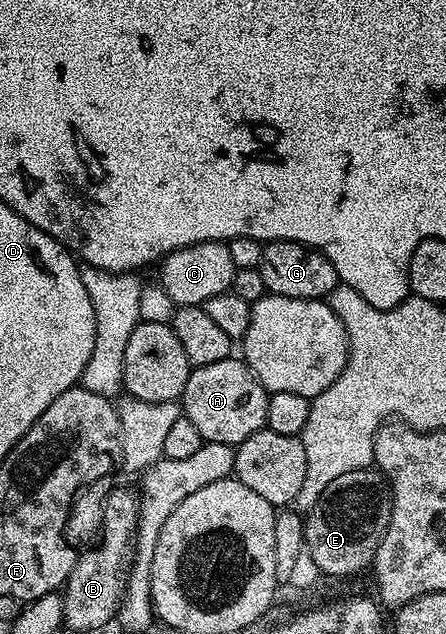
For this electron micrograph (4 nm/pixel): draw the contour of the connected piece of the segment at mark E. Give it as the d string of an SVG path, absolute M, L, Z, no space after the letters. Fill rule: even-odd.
M377 469L344 473L344 477L336 477L336 481L332 481L332 485L328 485L324 493L320 493L320 501L316 501L316 505L312 505L312 509L304 515L304 550L311 554L312 561L323 576L358 575L365 567L367 570L373 564L374 554L390 520L390 497L388 484L382 472Z

